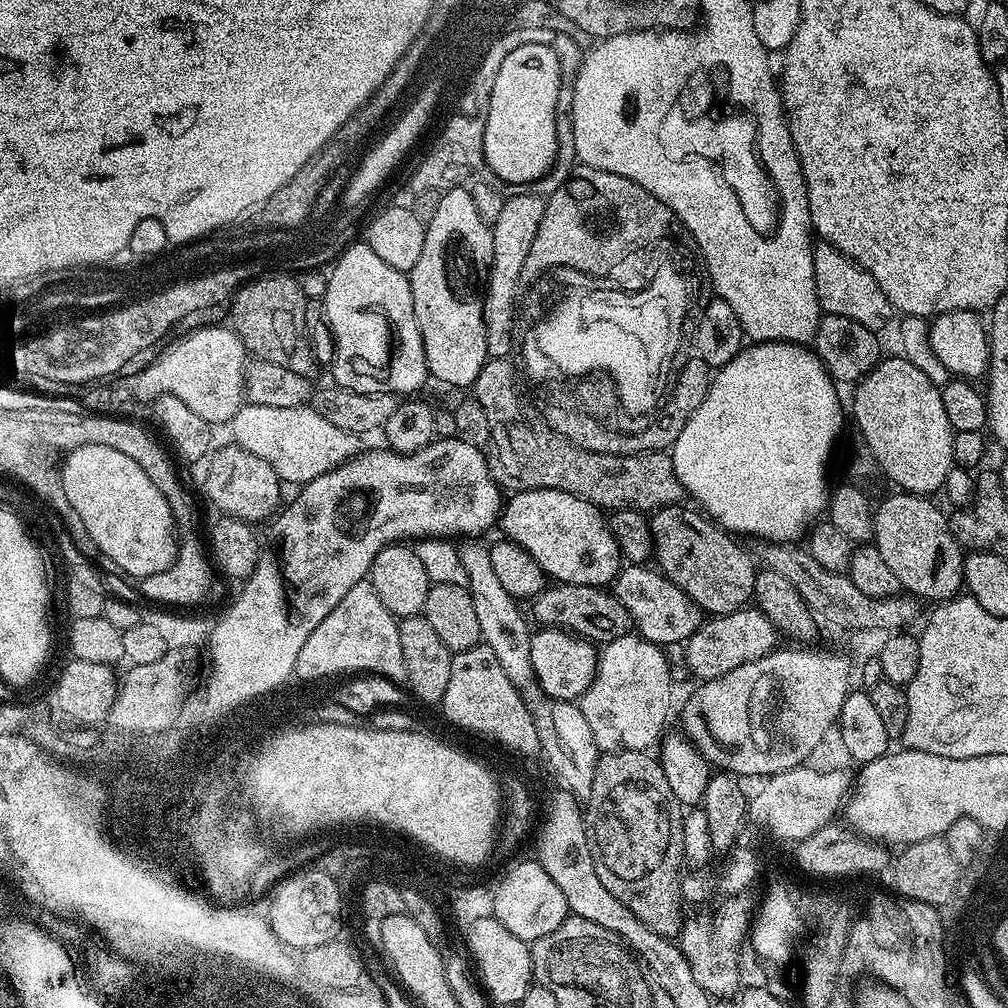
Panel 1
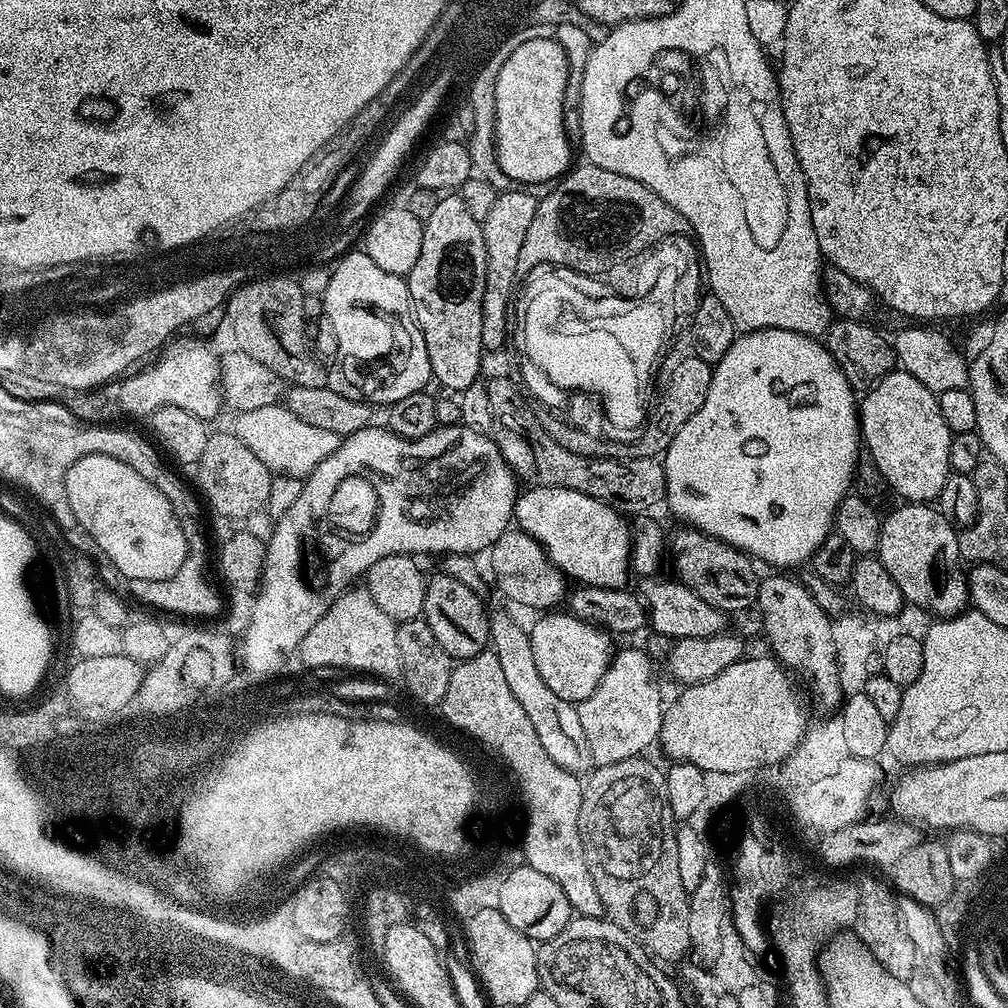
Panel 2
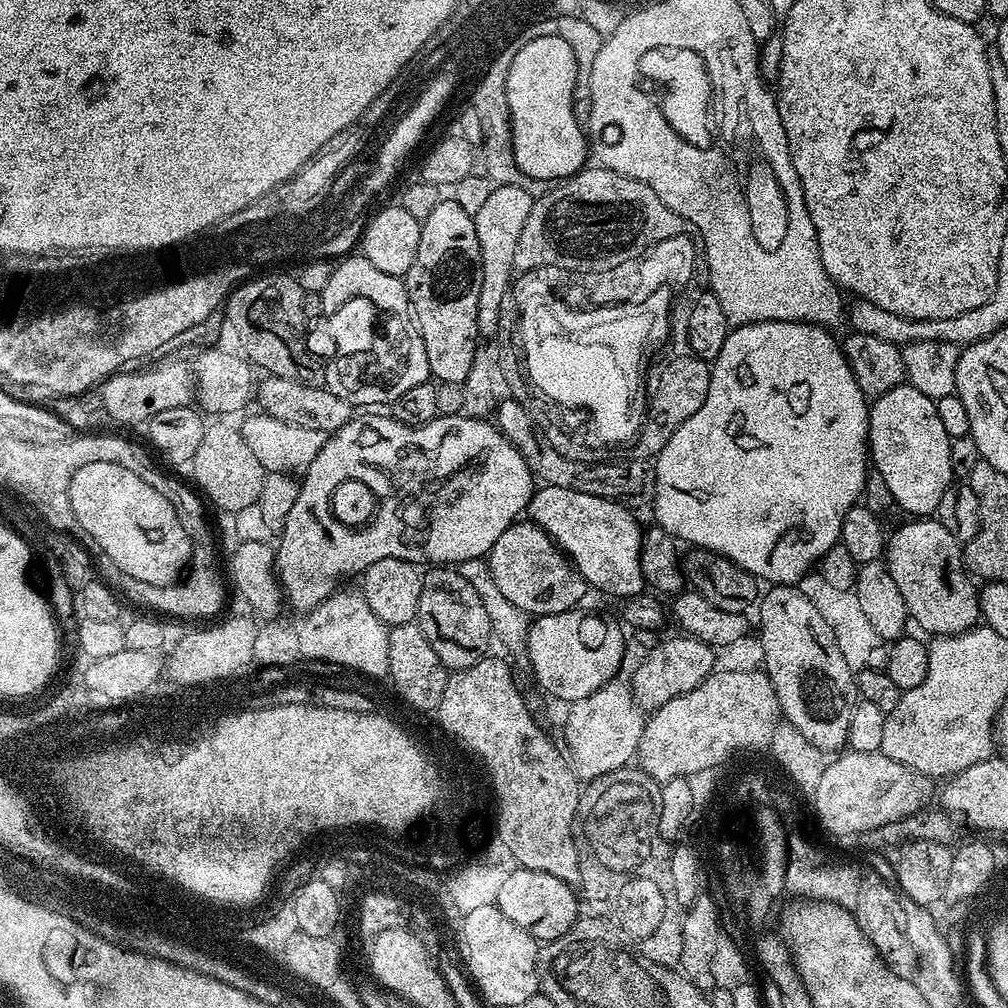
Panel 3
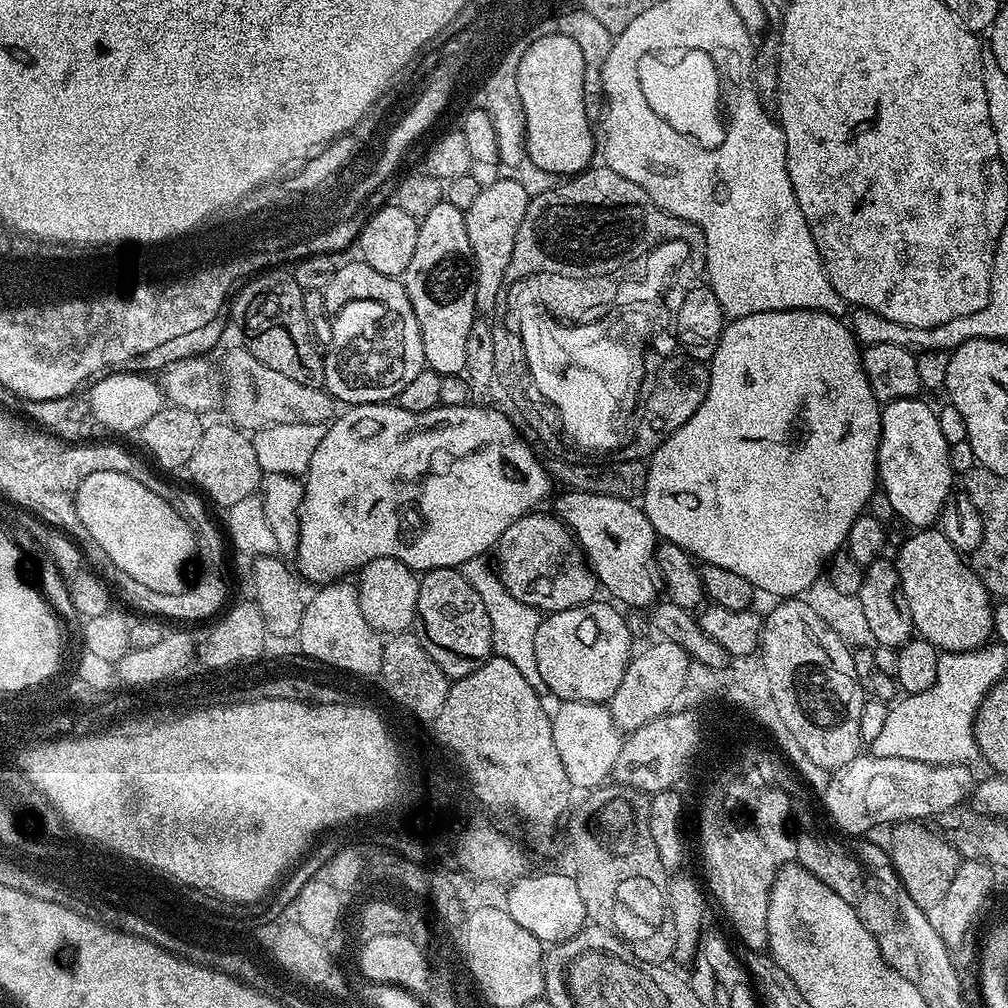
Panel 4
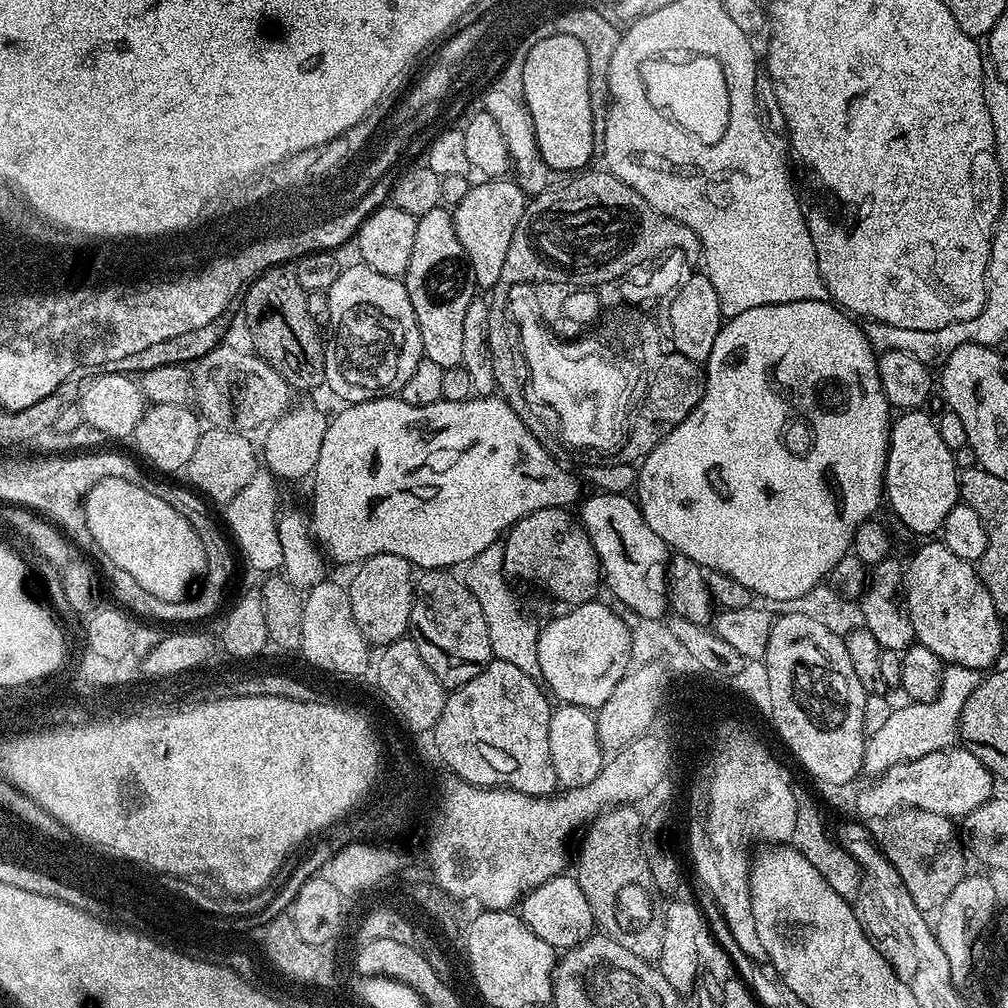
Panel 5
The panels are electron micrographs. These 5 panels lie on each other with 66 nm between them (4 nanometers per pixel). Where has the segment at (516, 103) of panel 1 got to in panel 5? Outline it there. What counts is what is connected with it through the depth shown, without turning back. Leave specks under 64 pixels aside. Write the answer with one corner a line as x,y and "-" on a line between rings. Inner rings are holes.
570,34
551,35
542,42
530,46
522,62
522,90
526,94
526,106
536,135
536,148
540,159
553,173
576,174
587,169
592,160
592,147
598,144
598,129
592,115
590,98
590,62
586,62
586,46

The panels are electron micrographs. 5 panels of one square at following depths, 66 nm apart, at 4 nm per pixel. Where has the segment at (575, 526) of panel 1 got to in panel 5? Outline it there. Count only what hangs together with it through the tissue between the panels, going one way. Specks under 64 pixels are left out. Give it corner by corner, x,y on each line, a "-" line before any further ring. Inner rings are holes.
601,492
586,500
579,505
578,519
600,556
602,580
607,591
609,588
633,612
633,617
660,620
669,611
668,545
650,530
639,503
631,495

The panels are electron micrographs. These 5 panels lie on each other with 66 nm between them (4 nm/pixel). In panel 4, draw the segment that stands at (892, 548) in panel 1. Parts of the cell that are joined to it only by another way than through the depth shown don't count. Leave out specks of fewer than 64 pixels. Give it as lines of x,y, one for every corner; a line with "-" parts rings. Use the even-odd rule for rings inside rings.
939,527
913,531
895,553
894,563
919,639
930,642
940,652
973,652
993,639
993,597
973,574
971,563
958,549
950,546
950,538
946,538

